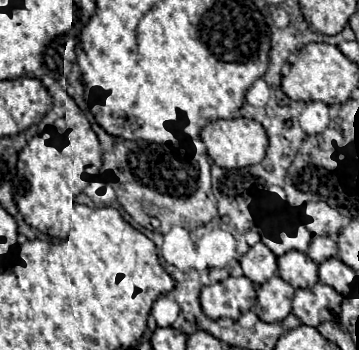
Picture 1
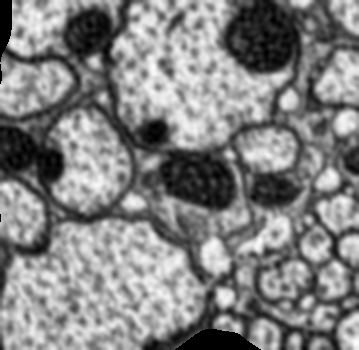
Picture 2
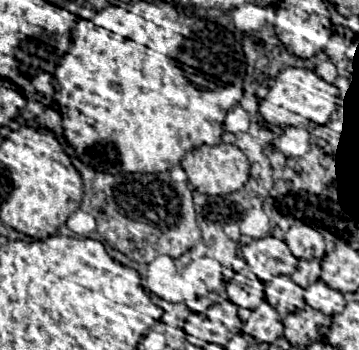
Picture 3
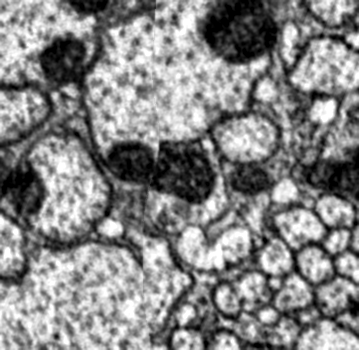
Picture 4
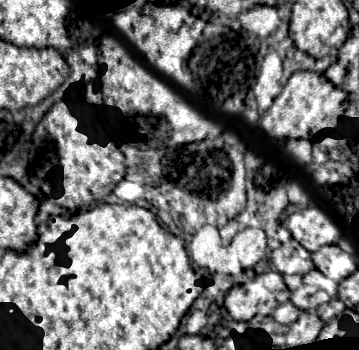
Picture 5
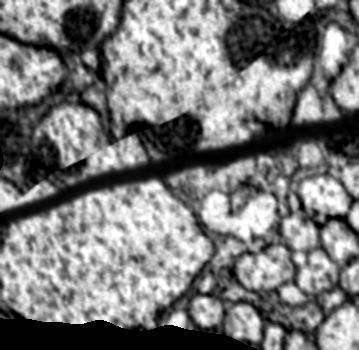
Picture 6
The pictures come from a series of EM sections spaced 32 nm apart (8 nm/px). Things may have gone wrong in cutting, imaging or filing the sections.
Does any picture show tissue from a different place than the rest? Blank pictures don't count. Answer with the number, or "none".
none

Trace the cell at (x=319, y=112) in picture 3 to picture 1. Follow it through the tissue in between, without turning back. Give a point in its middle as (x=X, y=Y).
(x=321, y=73)

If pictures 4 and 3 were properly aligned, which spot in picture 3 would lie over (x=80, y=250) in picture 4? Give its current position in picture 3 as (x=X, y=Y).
(x=50, y=245)

